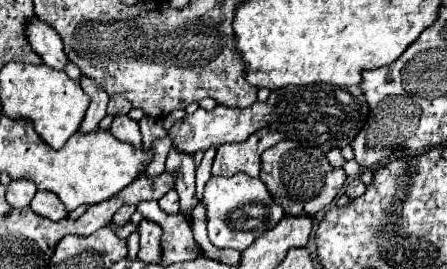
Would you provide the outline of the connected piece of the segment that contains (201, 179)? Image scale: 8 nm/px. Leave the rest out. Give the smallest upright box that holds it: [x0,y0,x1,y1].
[196,147,216,199]

